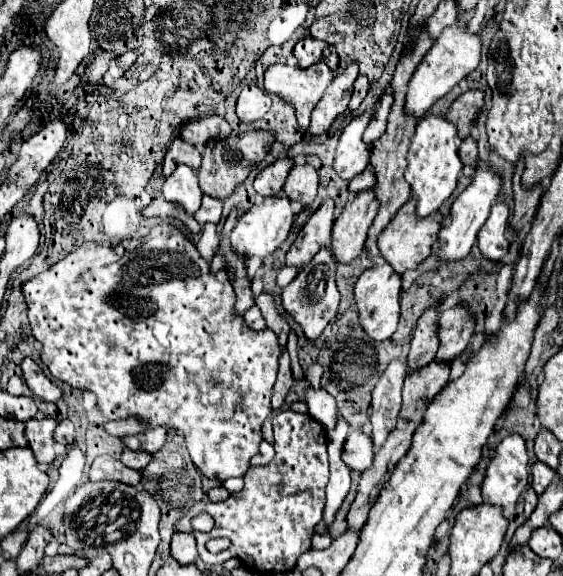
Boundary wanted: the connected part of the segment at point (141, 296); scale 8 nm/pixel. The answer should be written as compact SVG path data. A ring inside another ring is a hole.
M157 224L151 228L151 232L143 238L129 238L117 244L115 248L99 246L99 244L81 244L77 250L69 252L63 260L59 260L55 266L45 270L43 274L31 278L23 284L23 294L27 300L27 314L31 322L31 332L35 340L43 344L41 360L49 368L51 376L57 380L73 386L89 390L97 396L99 410L107 420L125 420L125 418L137 418L143 422L143 426L155 428L155 426L167 426L167 428L181 428L187 440L187 450L191 454L193 464L211 480L227 480L231 476L243 476L249 468L249 460L259 452L261 444L261 424L271 414L271 390L277 376L277 358L281 354L281 348L277 344L277 336L273 330L265 328L261 332L251 330L243 316L237 316L235 312L235 292L229 282L227 270L221 268L217 274L211 274L209 262L203 260L195 248L195 244L173 224Z

